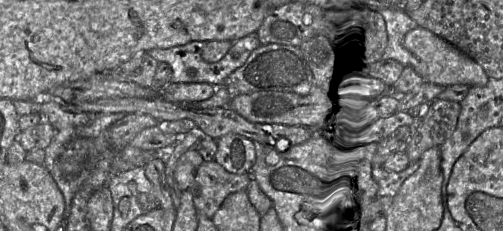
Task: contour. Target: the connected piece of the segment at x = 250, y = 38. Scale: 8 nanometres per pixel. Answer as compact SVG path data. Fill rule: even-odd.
M249 34L232 42L229 52L221 60L214 63L203 60L201 52L205 47L205 42L202 41L192 41L184 45L167 49L152 49L147 51L147 54L157 62L163 62L169 66L171 70L169 83L209 83L218 87L223 85L228 76L241 67L246 62L251 52L260 45L261 42L256 34Z

